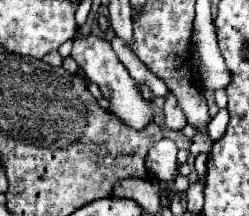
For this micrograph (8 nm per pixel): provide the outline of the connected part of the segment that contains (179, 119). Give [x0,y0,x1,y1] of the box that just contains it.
[163,93,187,131]

